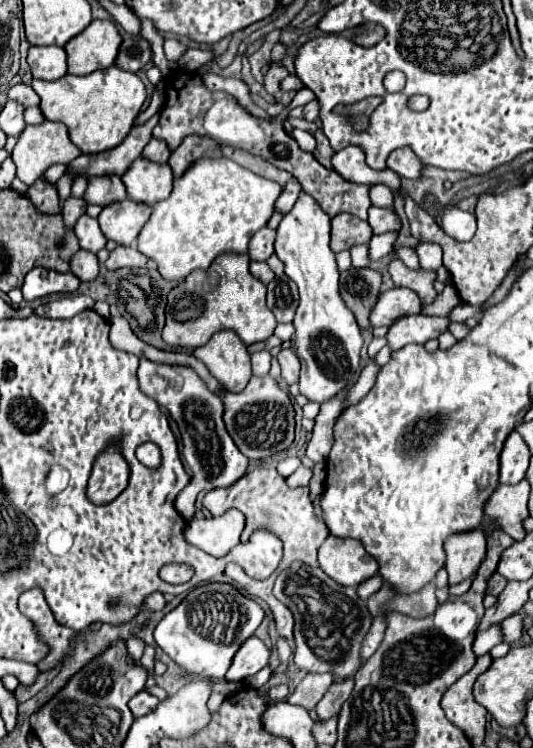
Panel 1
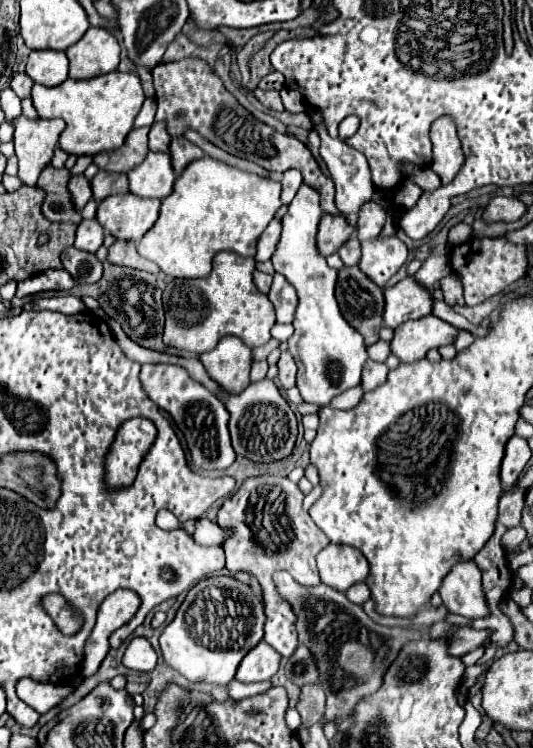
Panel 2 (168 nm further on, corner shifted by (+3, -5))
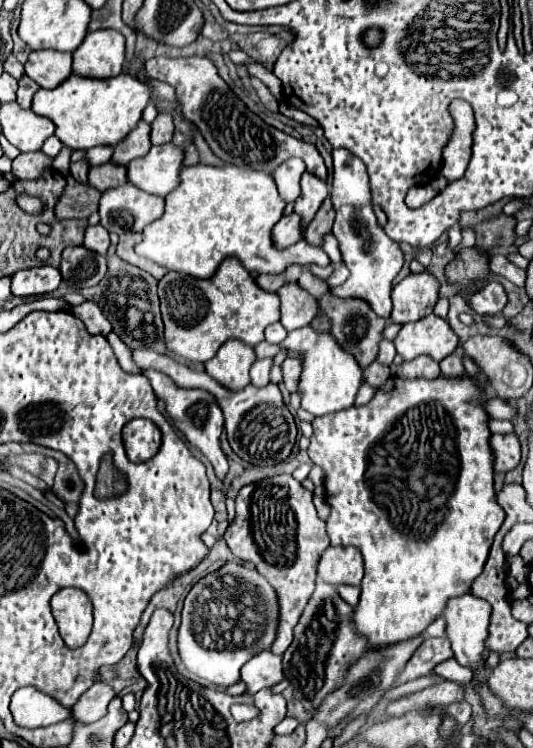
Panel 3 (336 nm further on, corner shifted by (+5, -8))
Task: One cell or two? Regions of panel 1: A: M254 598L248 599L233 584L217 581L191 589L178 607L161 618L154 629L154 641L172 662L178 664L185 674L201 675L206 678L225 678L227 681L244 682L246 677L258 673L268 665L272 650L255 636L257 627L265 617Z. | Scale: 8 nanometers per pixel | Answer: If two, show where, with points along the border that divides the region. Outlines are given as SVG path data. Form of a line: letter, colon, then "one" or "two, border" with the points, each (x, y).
A: two, border (254, 636), (249, 636), (237, 649), (231, 658), (224, 677)

